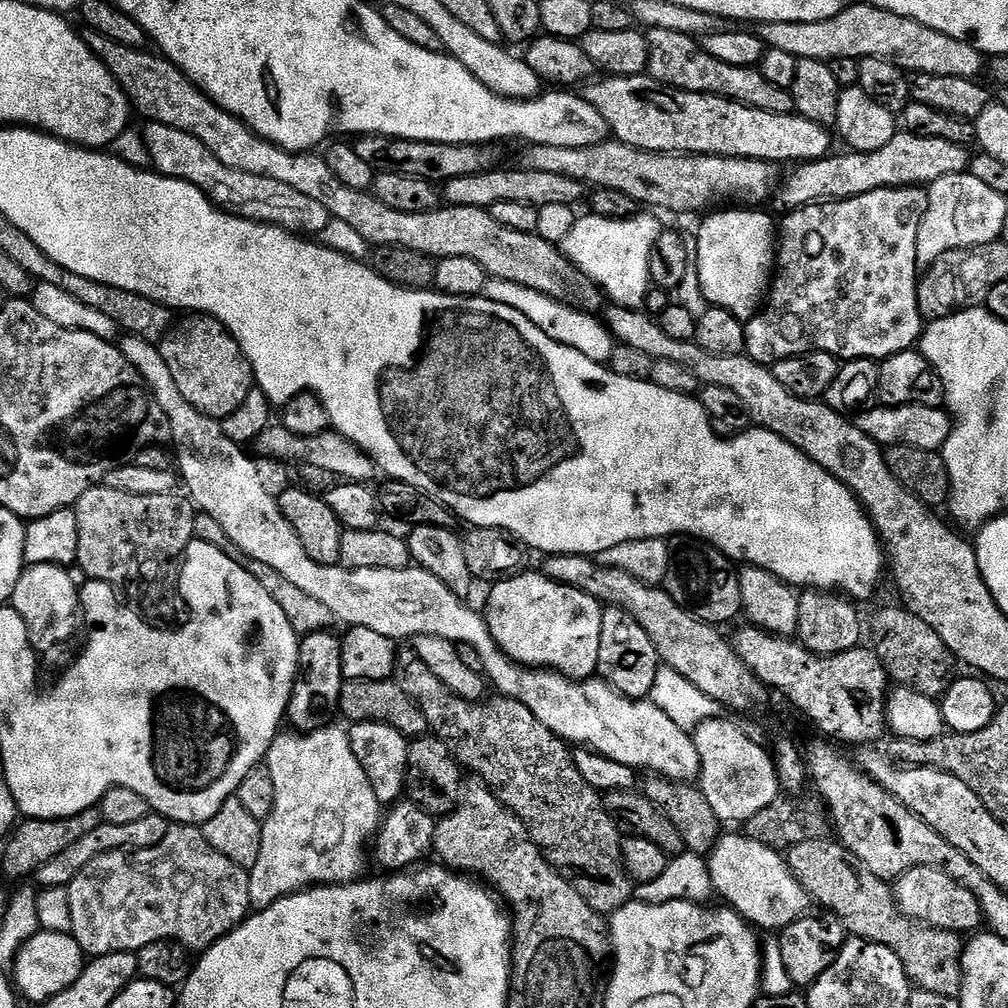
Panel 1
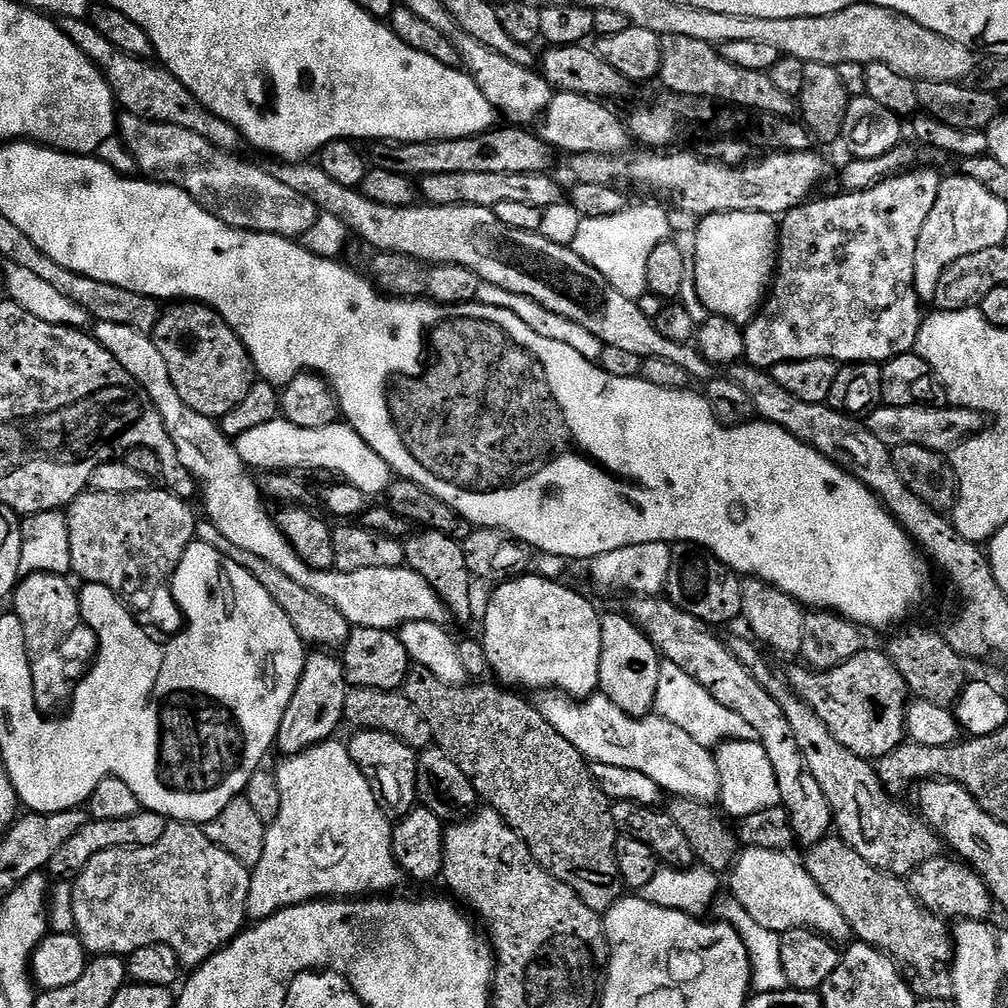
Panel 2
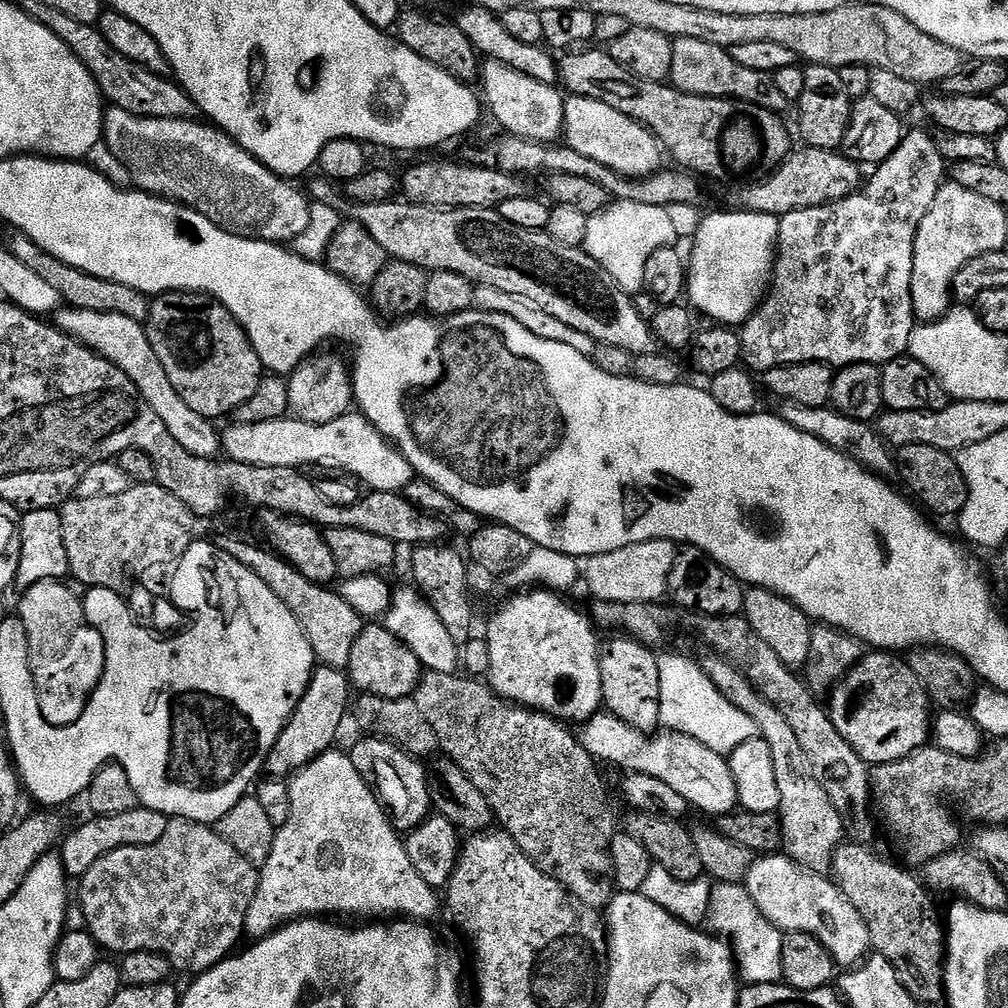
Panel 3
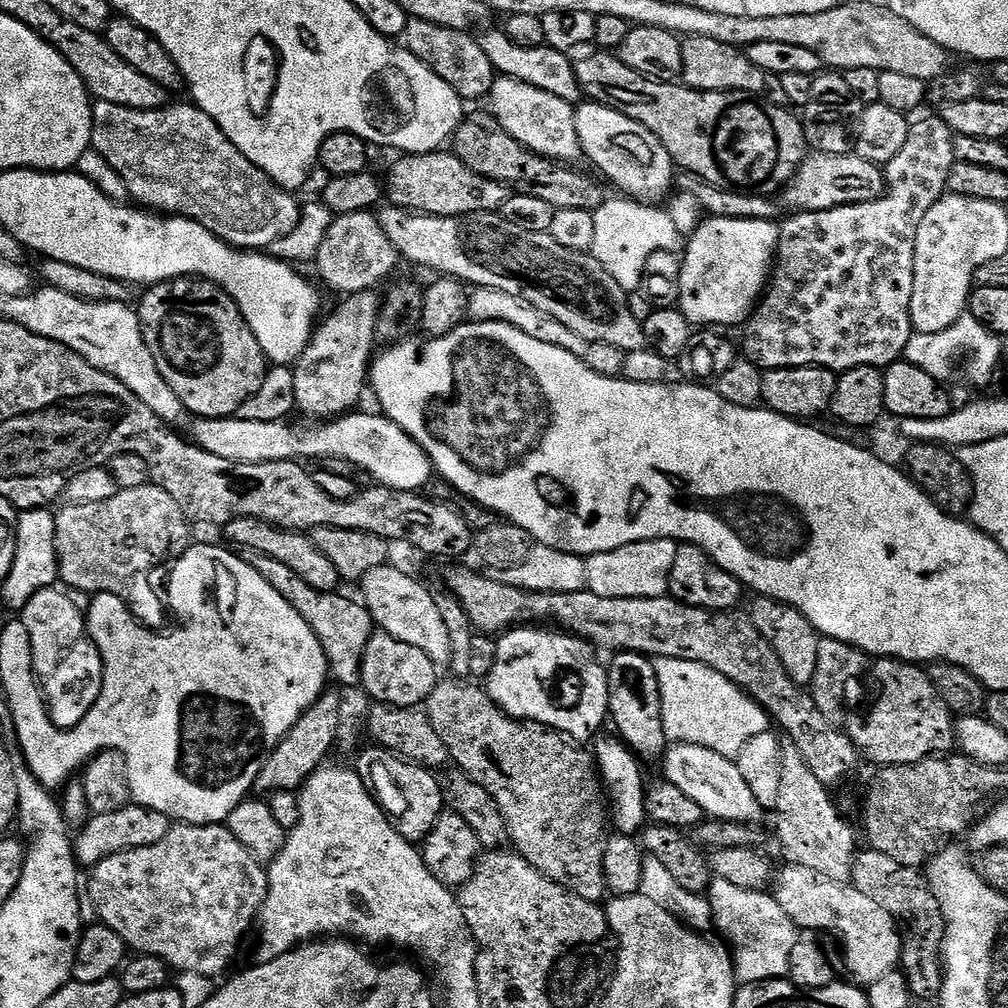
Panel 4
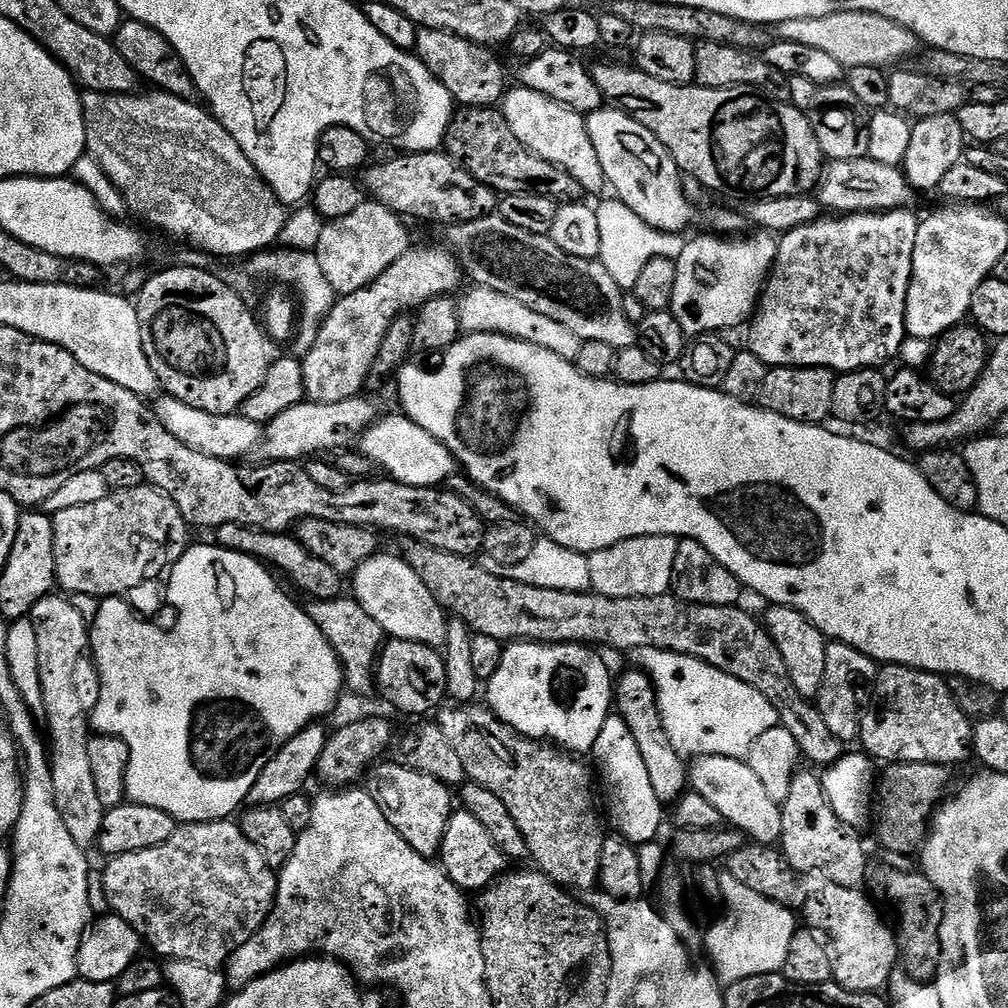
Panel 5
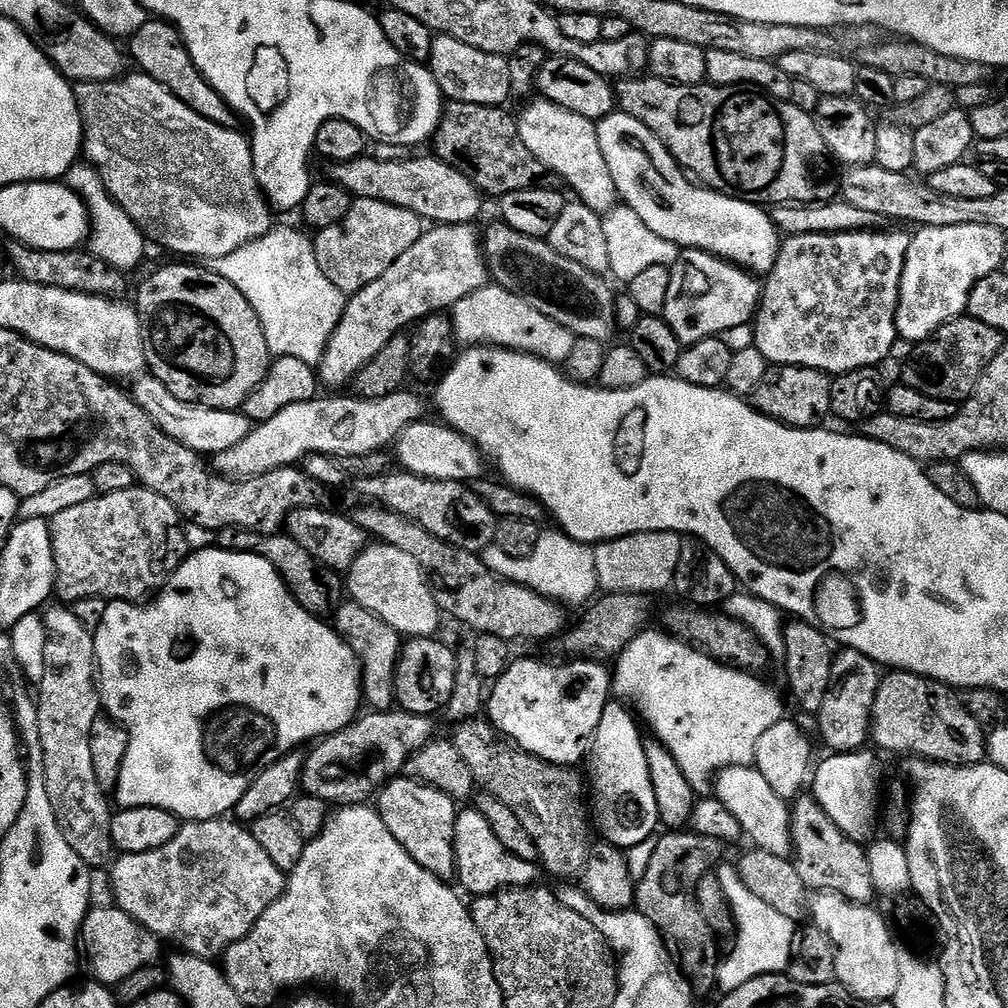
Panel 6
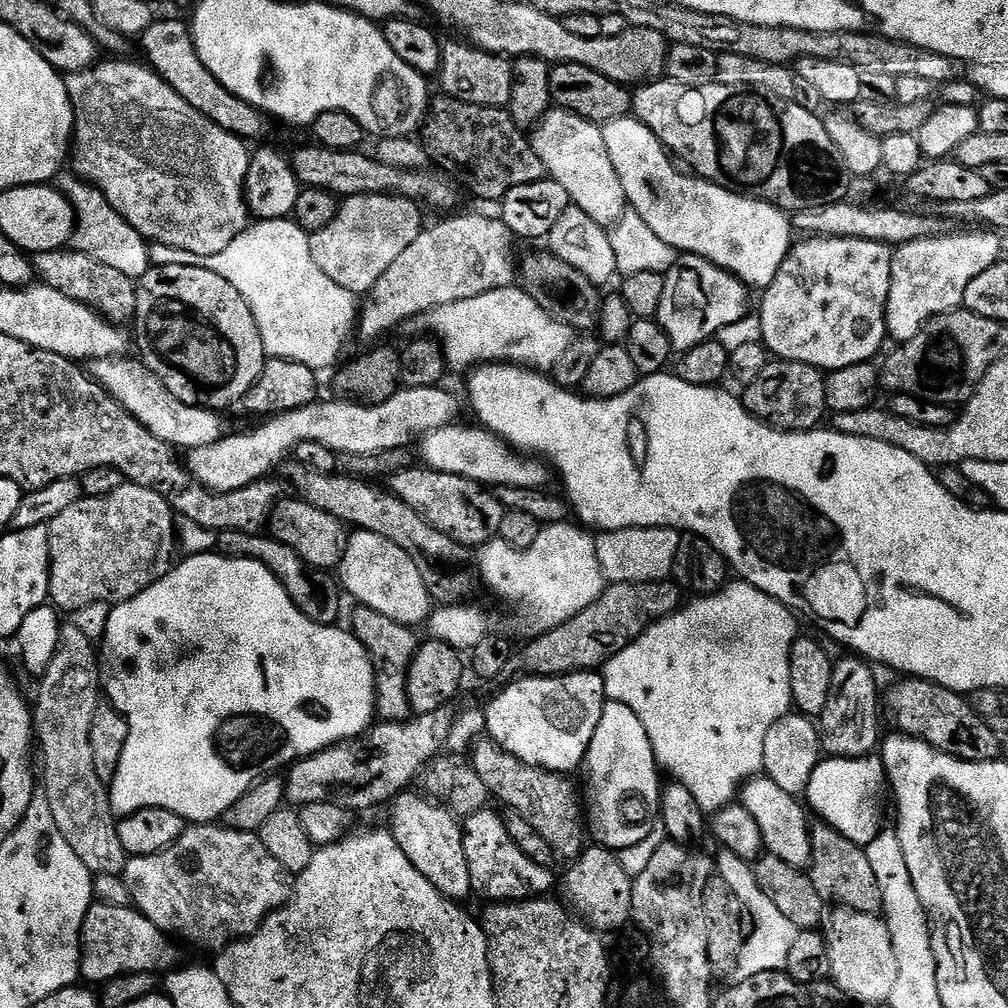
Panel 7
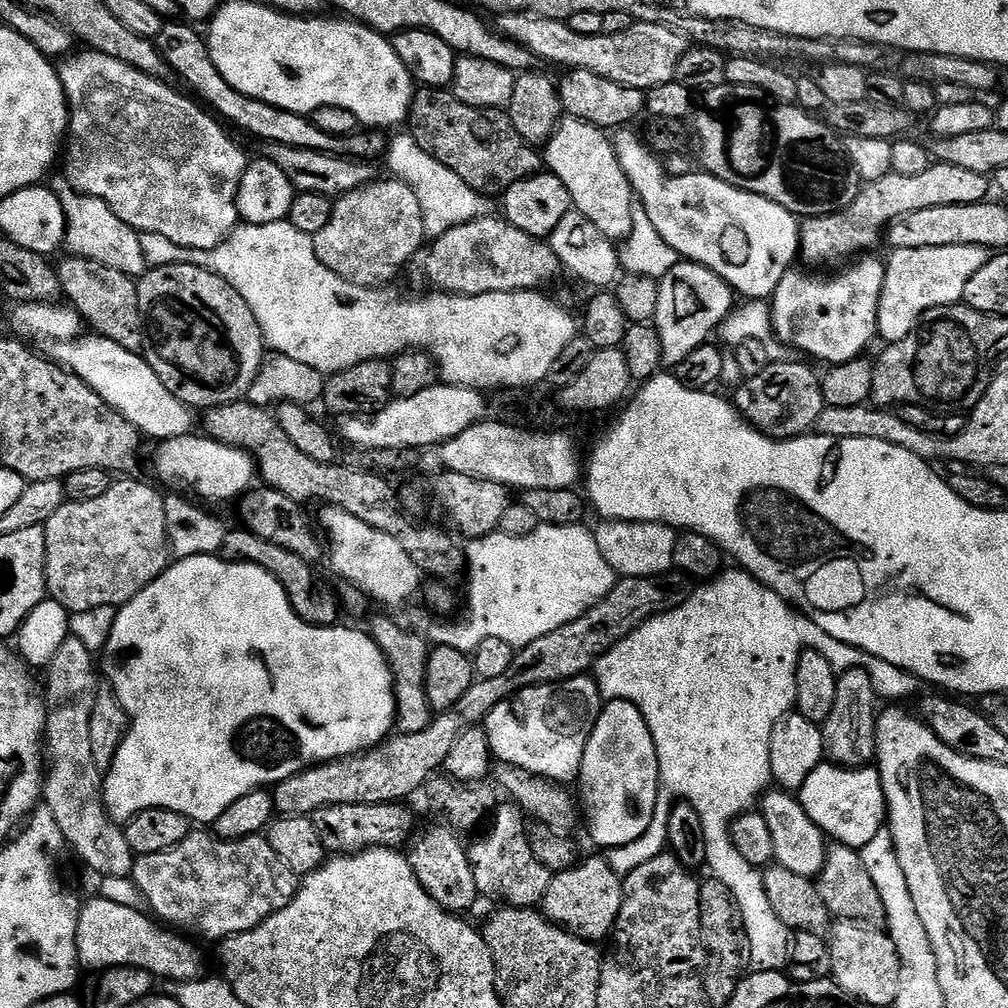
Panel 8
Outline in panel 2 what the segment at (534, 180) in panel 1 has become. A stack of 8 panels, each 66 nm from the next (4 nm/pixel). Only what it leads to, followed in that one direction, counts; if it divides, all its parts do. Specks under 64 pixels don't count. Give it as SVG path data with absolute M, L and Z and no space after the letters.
M543 172L542 174L430 174L423 177L418 184L418 192L424 196L432 206L482 206L483 208L496 209L498 202L518 202L525 206L546 209L565 199L566 192L560 189L560 184L555 180L555 175Z

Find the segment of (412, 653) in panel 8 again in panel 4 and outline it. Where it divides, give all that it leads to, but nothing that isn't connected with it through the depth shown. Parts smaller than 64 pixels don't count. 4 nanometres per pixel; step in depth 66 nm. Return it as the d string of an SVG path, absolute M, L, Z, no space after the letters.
M245 548L242 555L247 564L254 566L254 570L258 570L258 574L262 574L262 578L266 578L266 582L270 582L270 586L274 586L274 590L278 590L278 594L286 598L286 602L290 602L294 610L298 610L306 626L314 630L328 659L331 679L355 689L360 683L362 654L366 650L366 642L370 642L374 631L373 618L363 603L359 599L351 600L348 596L340 596L339 591L314 590L314 586L302 582L302 578L298 578L298 574L294 574L294 570L288 569L283 562L278 562L274 558L266 558L266 554L260 554L258 550Z

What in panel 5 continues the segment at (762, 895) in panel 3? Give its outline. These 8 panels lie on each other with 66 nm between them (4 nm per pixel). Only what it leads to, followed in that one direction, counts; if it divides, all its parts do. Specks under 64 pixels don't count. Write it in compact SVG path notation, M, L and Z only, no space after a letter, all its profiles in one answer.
M804 874L797 879L794 904L802 916L804 911L807 927L827 934L834 953L835 983L848 992L876 994L888 979L893 979L892 967L898 964L898 940L893 929L889 925L888 929L876 913L877 905L862 893L860 888L838 886L821 876Z

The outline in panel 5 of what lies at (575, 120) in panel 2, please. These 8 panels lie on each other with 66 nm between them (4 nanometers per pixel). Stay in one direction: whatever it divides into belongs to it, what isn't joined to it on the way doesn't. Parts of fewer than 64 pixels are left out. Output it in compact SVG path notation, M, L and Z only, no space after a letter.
M605 106L599 112L587 117L590 142L594 142L594 150L598 153L598 162L602 162L604 179L613 188L615 195L624 201L634 214L660 232L683 233L695 218L696 212L684 193L685 181L680 168L670 158L666 146L642 126L642 122L634 122L624 112L617 112L611 106Z

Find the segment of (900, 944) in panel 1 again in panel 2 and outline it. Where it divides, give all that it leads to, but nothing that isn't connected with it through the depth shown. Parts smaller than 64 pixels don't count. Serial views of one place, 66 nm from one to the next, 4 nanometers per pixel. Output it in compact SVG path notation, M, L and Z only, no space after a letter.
M825 838L807 849L806 867L810 878L824 891L826 898L838 906L838 910L846 918L851 933L857 941L871 944L879 948L885 956L892 957L896 967L904 974L904 979L912 988L917 1000L952 1000L955 997L954 978L952 977L952 961L954 959L954 936L947 928L945 921L929 908L923 908L911 887L901 877L889 876L888 873L870 866L862 854L858 854L846 842L839 838Z

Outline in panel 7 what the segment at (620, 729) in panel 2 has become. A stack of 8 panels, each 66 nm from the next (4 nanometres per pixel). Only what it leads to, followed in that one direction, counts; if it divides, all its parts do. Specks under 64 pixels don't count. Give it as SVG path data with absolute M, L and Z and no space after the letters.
M761 774L744 785L742 803L744 808L754 816L754 822L758 822L758 826L762 828L764 846L771 855L782 858L782 862L801 870L807 869L811 865L810 834L812 829L810 819L808 820L809 813L797 797L786 794L786 790L780 789L774 781Z

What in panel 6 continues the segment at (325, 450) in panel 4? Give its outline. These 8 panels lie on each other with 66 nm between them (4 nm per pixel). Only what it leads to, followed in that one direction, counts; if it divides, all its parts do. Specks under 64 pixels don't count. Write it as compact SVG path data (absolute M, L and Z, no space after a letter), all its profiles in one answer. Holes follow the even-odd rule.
M144 374L135 381L136 384L130 388L130 395L133 400L154 418L156 425L170 438L182 442L182 446L190 446L190 450L201 454L215 454L222 450L230 450L230 446L238 446L242 438L246 438L253 430L253 421L245 418L243 411L227 412L217 408L198 406L190 402L182 402L158 382L158 378L151 374ZM424 423L409 424L407 430L400 433L395 441L394 456L403 471L412 472L416 476L425 476L427 480L459 480L461 482L479 480L485 475L486 461L480 455L480 450L476 445L471 444L466 437L443 423Z

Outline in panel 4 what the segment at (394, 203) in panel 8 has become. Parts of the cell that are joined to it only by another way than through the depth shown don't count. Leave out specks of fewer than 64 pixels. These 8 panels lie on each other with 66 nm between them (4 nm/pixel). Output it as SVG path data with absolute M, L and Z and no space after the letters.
M375 211L355 212L349 216L335 217L325 227L314 268L330 291L340 292L339 295L345 297L379 289L379 284L395 270L396 260L398 253L390 238L386 238L379 215Z

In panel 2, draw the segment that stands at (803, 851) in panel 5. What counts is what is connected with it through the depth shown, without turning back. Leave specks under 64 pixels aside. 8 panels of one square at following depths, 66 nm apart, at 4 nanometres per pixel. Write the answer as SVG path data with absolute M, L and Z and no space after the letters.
M629 595L627 600L627 615L650 637L661 657L667 663L686 670L686 674L690 674L690 678L694 678L698 686L710 690L710 695L718 698L722 706L734 710L734 714L746 719L752 730L761 735L759 743L770 758L770 766L774 766L780 804L787 808L788 817L792 819L793 837L799 843L801 840L804 846L811 846L825 839L834 828L830 802L826 802L826 794L822 794L818 778L810 774L810 766L806 766L806 758L802 758L802 749L794 739L794 729L790 727L790 722L786 722L786 714L782 714L782 706L778 706L778 702L774 702L774 698L766 694L758 678L754 678L754 674L750 674L750 670L746 670L746 666L742 666L742 662L734 658L731 647L727 643L723 644L712 633L715 631L709 625L686 614L667 598Z

